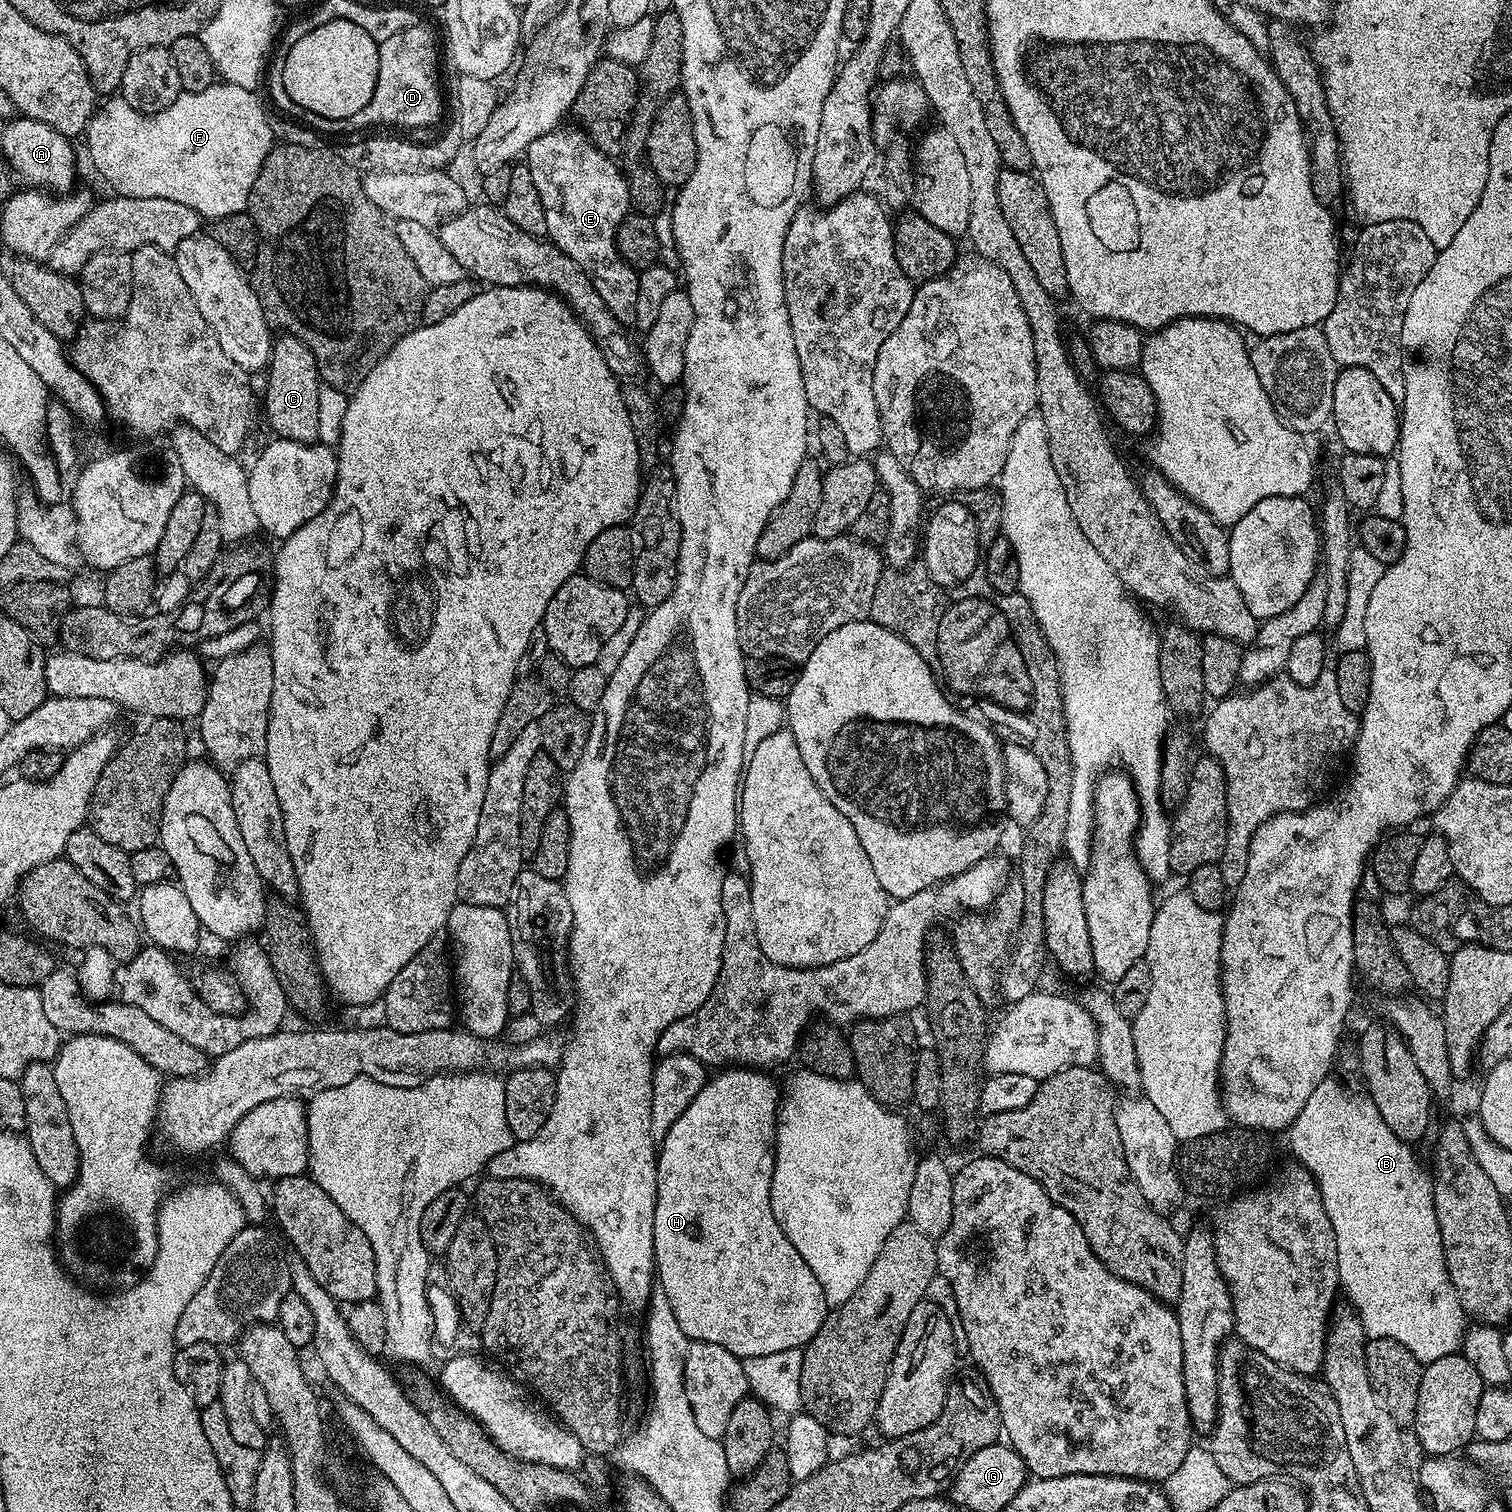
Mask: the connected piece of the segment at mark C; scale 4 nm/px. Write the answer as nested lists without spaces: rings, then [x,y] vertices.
[[[287,334],[275,337],[272,345],[272,358],[266,369],[268,385],[264,388],[264,412],[268,415],[268,424],[281,440],[297,440],[303,444],[315,444],[320,439],[320,419],[318,418],[318,394],[322,387],[320,371],[314,354],[306,342]]]

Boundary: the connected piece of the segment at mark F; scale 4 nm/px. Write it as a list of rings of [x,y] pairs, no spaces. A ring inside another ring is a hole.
[[[217,82],[210,85],[206,90],[201,92],[181,91],[180,97],[166,110],[161,112],[136,112],[134,106],[130,106],[125,100],[119,98],[108,98],[108,100],[99,105],[92,114],[92,121],[89,122],[86,129],[88,136],[88,156],[92,159],[92,164],[112,183],[112,192],[122,196],[133,196],[134,198],[170,198],[170,202],[182,202],[182,206],[190,206],[205,221],[215,222],[226,218],[230,214],[238,214],[245,211],[248,207],[248,195],[238,192],[236,188],[228,188],[228,174],[230,174],[230,164],[232,168],[238,166],[238,156],[240,156],[240,136],[254,136],[254,138],[266,138],[264,134],[264,123],[268,121],[268,112],[264,110],[264,104],[256,97],[257,93],[250,88],[234,86],[227,82]]]

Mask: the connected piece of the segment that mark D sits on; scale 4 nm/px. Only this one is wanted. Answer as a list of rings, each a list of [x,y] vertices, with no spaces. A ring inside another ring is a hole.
[[[423,26],[402,30],[394,38],[386,38],[379,44],[378,78],[370,102],[366,102],[363,112],[356,114],[356,124],[364,124],[371,129],[376,124],[393,124],[396,128],[428,128],[440,120],[440,111],[444,112],[446,100],[442,95],[442,78],[440,68],[436,65],[436,40],[432,32]]]

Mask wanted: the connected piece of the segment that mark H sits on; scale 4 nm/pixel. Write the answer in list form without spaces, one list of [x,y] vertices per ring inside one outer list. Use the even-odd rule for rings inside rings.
[[[728,1066],[716,1077],[705,1079],[702,1090],[682,1110],[678,1122],[670,1126],[666,1138],[659,1141],[656,1158],[656,1205],[654,1206],[654,1254],[656,1255],[656,1275],[658,1288],[670,1298],[670,1306],[674,1309],[674,1318],[678,1318],[678,1326],[688,1335],[689,1341],[701,1340],[714,1342],[723,1348],[741,1350],[766,1350],[770,1354],[778,1354],[778,1350],[794,1350],[803,1348],[818,1334],[824,1319],[828,1317],[830,1305],[826,1302],[826,1294],[822,1286],[818,1286],[818,1278],[814,1278],[814,1270],[806,1266],[802,1254],[794,1250],[790,1238],[778,1226],[778,1218],[774,1218],[774,1210],[770,1206],[770,1182],[774,1174],[776,1161],[776,1121],[778,1105],[782,1099],[782,1088],[768,1077],[769,1073],[755,1068]]]

